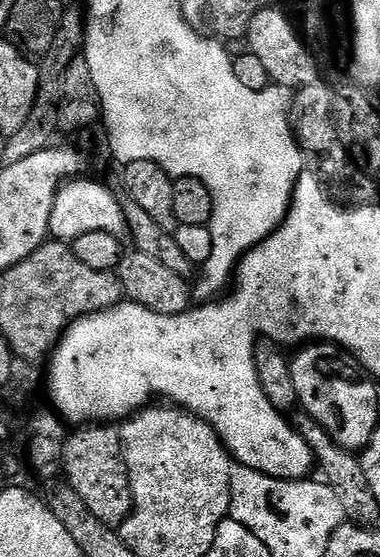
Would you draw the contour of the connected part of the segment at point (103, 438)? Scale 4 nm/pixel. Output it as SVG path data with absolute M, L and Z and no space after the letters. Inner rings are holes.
M93 423L81 427L65 442L61 456L64 480L87 503L87 511L105 525L119 527L131 515L133 496L127 475L125 460L121 454L121 434L105 423Z

